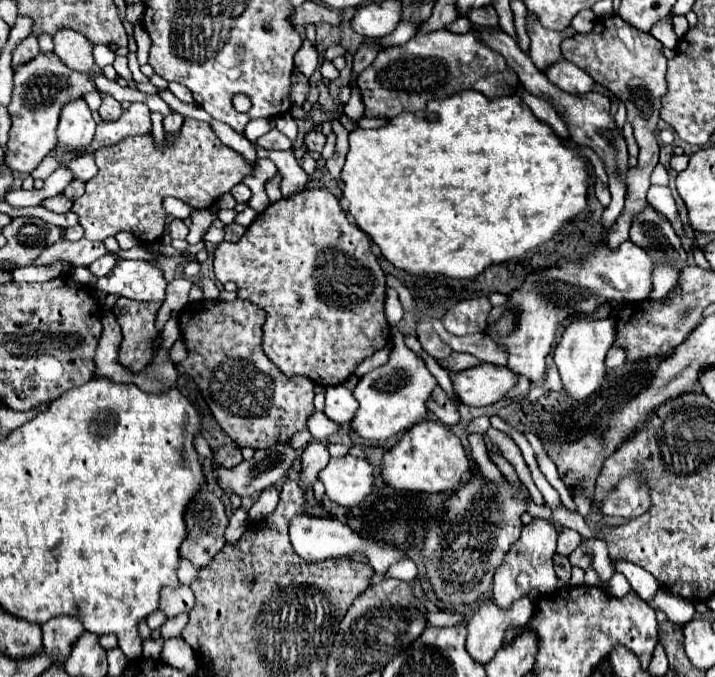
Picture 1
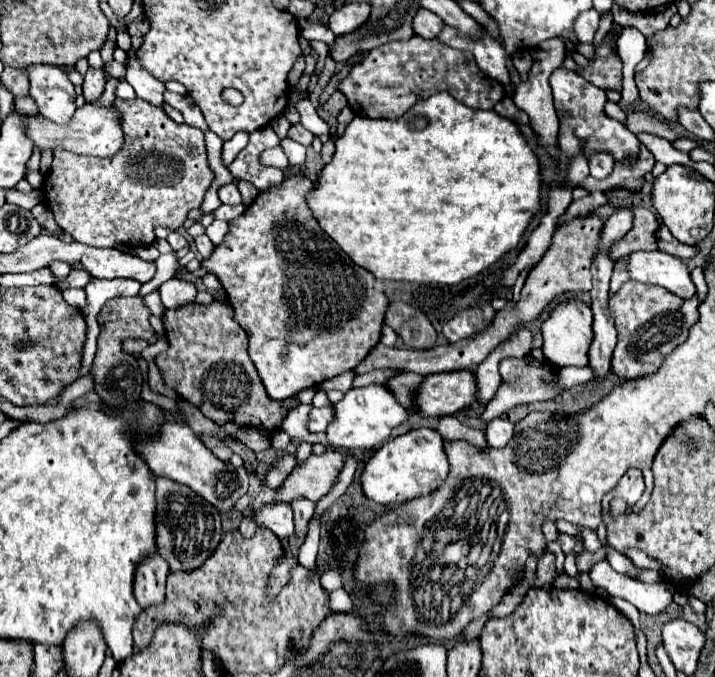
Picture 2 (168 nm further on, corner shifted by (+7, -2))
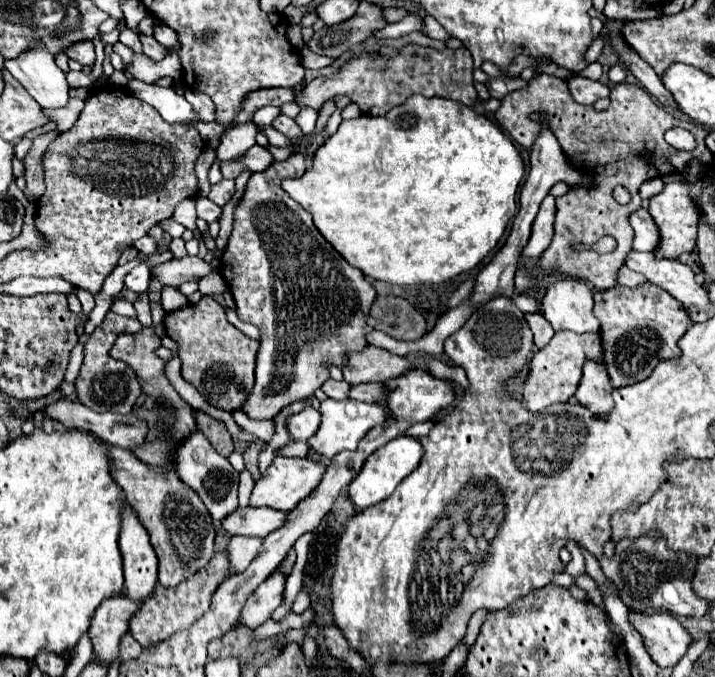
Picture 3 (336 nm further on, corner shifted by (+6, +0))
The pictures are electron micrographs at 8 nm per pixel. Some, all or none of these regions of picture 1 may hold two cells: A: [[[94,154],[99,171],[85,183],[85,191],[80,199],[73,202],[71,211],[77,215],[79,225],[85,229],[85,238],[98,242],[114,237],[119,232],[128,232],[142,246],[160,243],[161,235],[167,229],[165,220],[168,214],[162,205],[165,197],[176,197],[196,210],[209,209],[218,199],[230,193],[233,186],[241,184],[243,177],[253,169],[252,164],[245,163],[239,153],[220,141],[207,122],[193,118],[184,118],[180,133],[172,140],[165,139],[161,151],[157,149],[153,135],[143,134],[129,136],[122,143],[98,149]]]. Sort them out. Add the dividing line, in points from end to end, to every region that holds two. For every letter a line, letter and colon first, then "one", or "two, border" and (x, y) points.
A: one

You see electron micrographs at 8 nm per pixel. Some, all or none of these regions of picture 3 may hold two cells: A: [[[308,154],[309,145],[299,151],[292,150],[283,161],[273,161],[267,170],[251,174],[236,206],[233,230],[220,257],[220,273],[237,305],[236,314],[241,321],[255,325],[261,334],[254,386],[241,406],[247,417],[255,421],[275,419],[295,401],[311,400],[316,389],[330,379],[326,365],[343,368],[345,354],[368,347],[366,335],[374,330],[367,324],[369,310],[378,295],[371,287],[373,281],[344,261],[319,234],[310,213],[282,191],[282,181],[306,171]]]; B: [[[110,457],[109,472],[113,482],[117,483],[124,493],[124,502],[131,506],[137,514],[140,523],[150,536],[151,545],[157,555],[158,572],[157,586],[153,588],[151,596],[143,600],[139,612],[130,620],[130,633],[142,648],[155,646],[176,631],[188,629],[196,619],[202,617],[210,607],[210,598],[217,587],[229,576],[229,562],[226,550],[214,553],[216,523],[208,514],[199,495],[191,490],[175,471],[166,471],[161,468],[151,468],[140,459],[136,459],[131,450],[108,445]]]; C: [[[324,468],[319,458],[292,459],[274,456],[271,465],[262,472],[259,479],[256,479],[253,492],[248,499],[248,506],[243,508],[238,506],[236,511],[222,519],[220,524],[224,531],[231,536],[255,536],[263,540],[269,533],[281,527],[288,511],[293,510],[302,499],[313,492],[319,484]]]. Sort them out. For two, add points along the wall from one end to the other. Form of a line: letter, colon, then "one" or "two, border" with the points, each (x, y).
A: one
B: two, border (214, 553), (204, 566), (185, 578), (178, 585), (163, 587), (158, 584)
C: two, border (248, 506), (269, 507), (286, 512)

